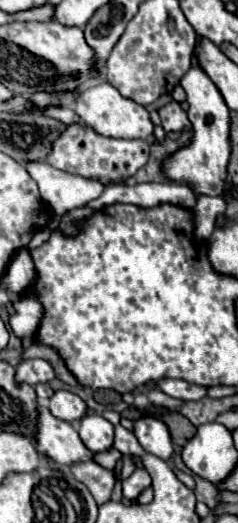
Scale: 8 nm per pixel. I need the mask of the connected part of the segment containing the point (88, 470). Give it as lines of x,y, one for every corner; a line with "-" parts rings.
74,462
68,466
72,476
88,486
92,496
96,498
96,504
104,504
110,500
112,488
114,488
114,472
104,470
102,466
96,466
96,462

